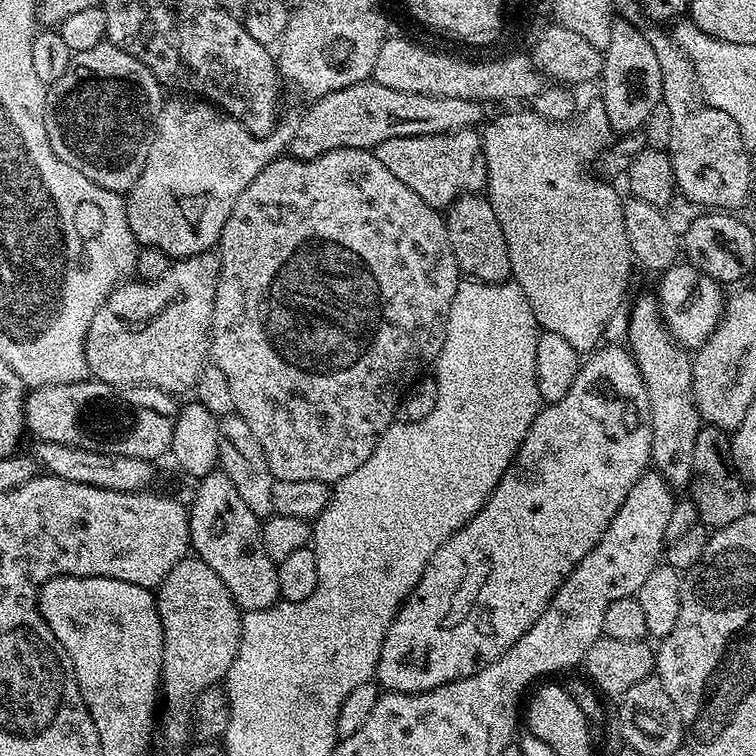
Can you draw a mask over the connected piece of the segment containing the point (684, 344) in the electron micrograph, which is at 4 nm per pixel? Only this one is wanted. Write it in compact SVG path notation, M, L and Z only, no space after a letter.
M687 262L671 264L666 271L659 273L660 285L654 289L654 295L660 303L660 314L664 325L676 343L685 350L698 350L714 334L720 325L720 315L724 312L726 299L721 285L709 276L701 276L697 268Z

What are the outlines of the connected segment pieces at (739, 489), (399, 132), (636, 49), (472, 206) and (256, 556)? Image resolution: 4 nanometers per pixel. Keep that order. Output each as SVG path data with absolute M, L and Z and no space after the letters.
M701 427L694 442L694 466L690 498L698 510L698 521L709 530L725 528L730 522L738 522L750 510L748 492L738 479L730 460L730 436L723 428Z
M371 78L364 80L361 84L346 86L342 90L334 90L334 94L315 97L309 104L312 105L301 114L300 121L297 122L296 129L290 132L288 141L287 151L297 160L313 160L339 148L374 150L390 138L446 134L447 132L460 132L464 128L475 129L477 126L483 125L486 120L486 115L484 116L485 105L479 100L438 98L426 94L399 92L398 90L390 90L390 86L377 84Z
M621 18L613 19L610 39L602 50L603 69L600 71L600 99L607 120L615 133L623 134L641 129L661 103L661 66L647 42L643 29L635 28Z
M469 194L457 198L446 209L444 225L454 258L465 277L480 280L484 284L502 284L512 276L506 238L502 234L502 226L498 226L498 214L494 214L494 206L487 195Z
M217 470L208 476L201 476L197 484L200 485L196 488L196 497L188 508L188 538L191 551L199 560L206 562L206 566L210 566L210 570L214 570L218 578L222 578L226 590L230 590L241 613L257 612L272 607L280 600L276 573L277 561L271 560L262 546L261 517L256 516L254 510L248 509L246 502L242 502L242 498L238 498L238 490L234 490L234 482L230 482L230 478L226 478L224 472Z

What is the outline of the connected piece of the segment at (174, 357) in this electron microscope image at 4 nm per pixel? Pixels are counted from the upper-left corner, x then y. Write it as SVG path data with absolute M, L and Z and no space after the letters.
M209 250L199 252L193 256L186 256L177 259L166 270L166 274L162 274L162 278L150 280L147 282L125 282L119 288L115 288L106 298L106 302L98 310L98 314L94 314L94 322L90 322L90 330L86 334L86 346L84 353L86 354L86 362L88 363L88 371L97 380L101 380L103 384L115 384L118 388L126 388L129 386L143 386L146 388L157 388L163 392L173 394L181 394L180 392L191 393L196 387L196 379L205 364L210 360L210 345L212 342L212 315L214 314L214 298L218 290L218 278L220 277L220 258L215 251Z

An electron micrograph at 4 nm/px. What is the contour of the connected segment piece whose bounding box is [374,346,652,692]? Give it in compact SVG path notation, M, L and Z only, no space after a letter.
M620 348L595 349L581 363L578 374L574 378L574 386L556 404L541 407L540 413L534 418L526 438L520 443L520 448L512 460L512 465L502 474L498 486L490 494L488 501L466 522L464 528L459 528L445 544L438 546L438 550L430 558L426 570L422 570L422 578L418 578L418 586L404 600L404 605L396 611L390 630L382 642L382 650L378 658L374 680L384 692L425 692L434 690L443 684L466 678L474 674L484 665L494 662L507 648L514 646L522 634L538 622L538 618L546 611L552 600L553 594L564 585L564 578L590 554L590 550L602 538L606 526L618 514L622 502L626 502L626 494L638 482L638 478L649 471L652 458L652 419L650 418L650 402L646 394L646 386L640 377L638 366L632 360L632 353Z

